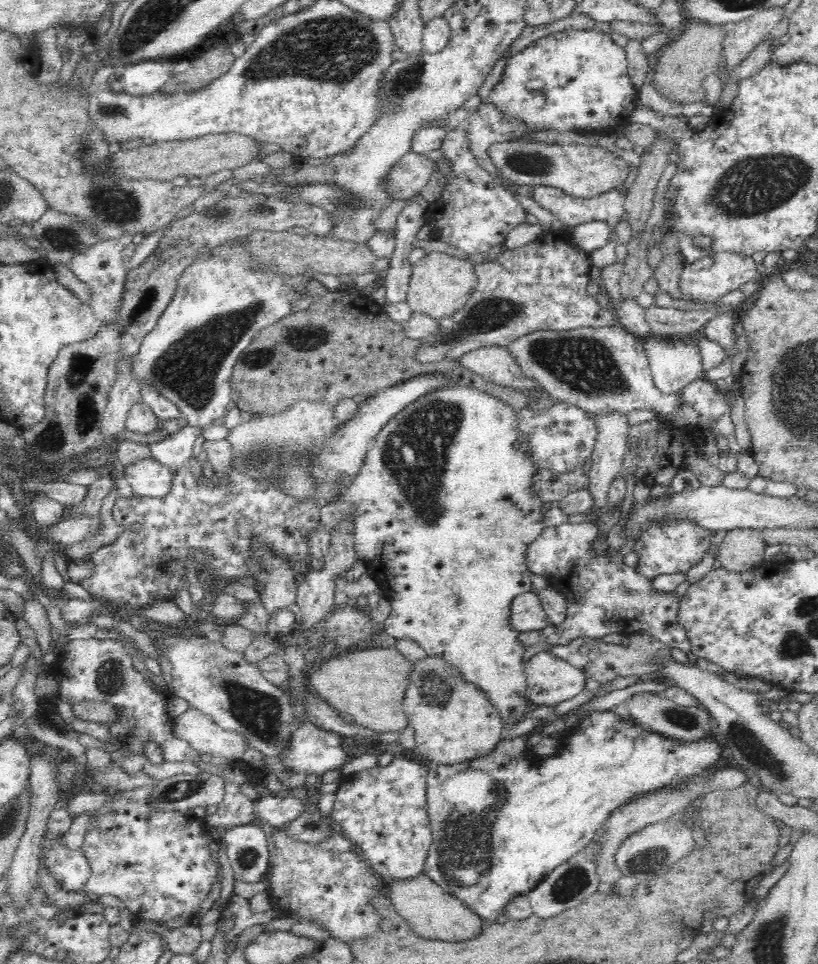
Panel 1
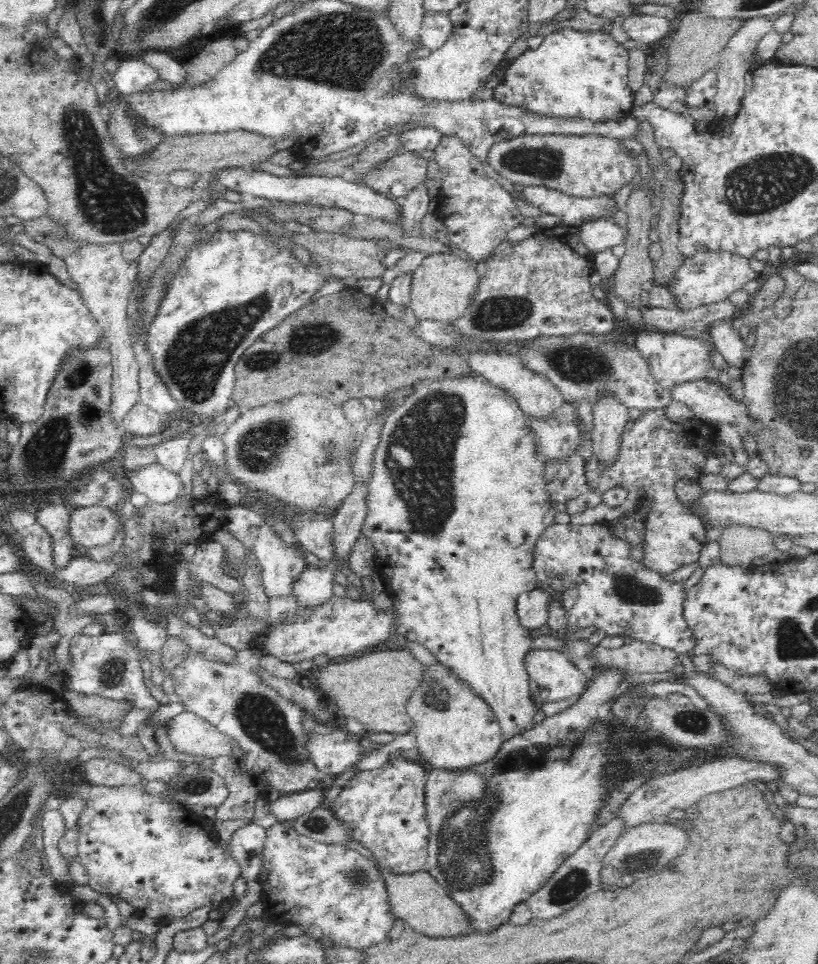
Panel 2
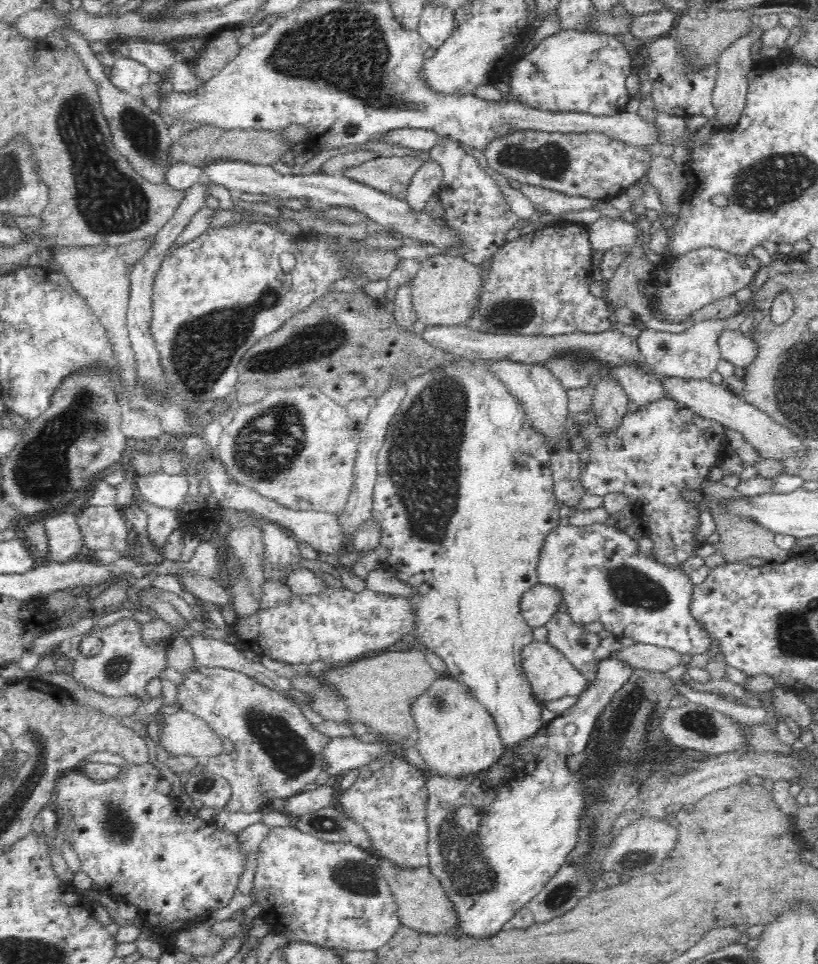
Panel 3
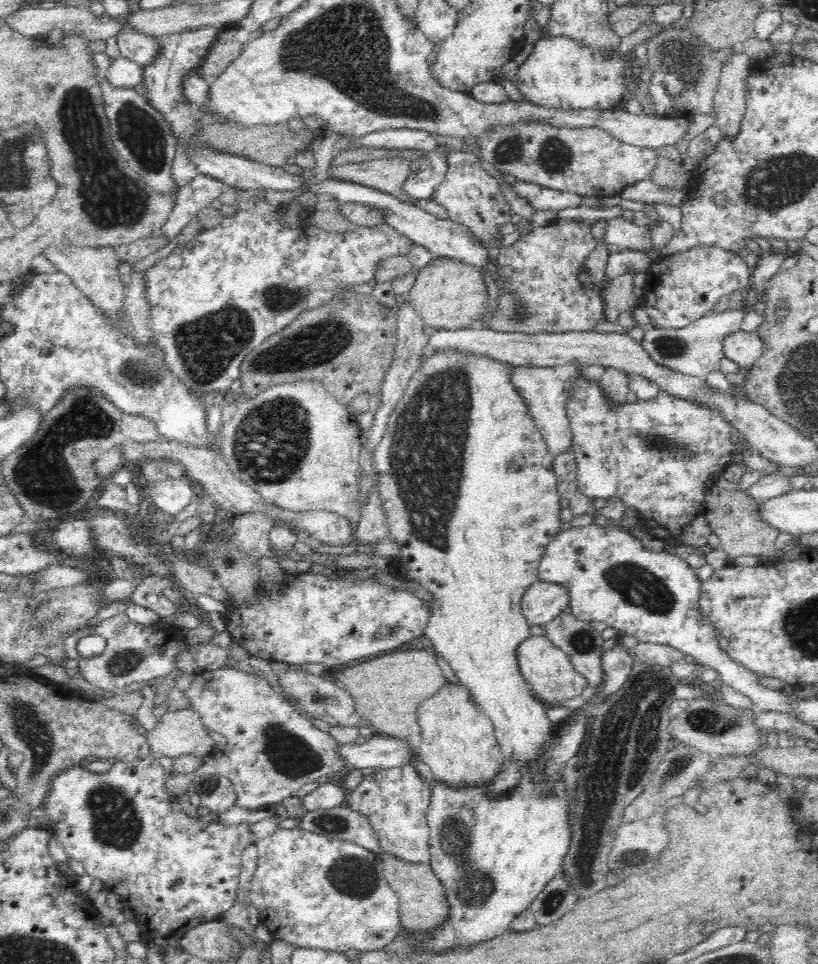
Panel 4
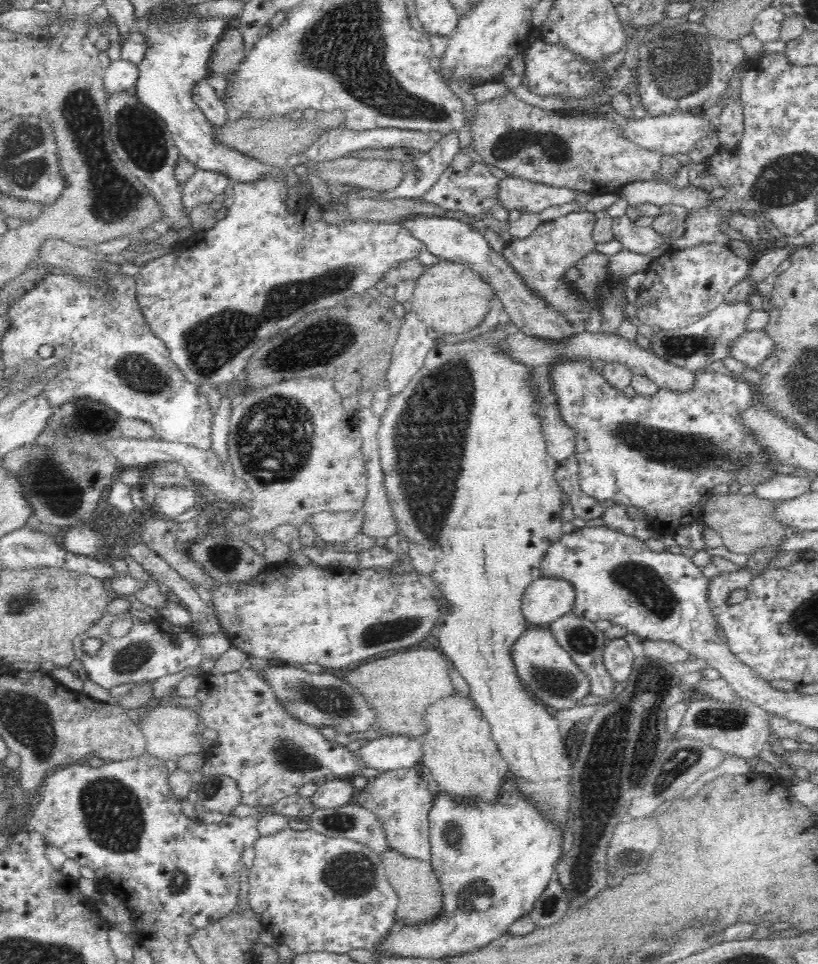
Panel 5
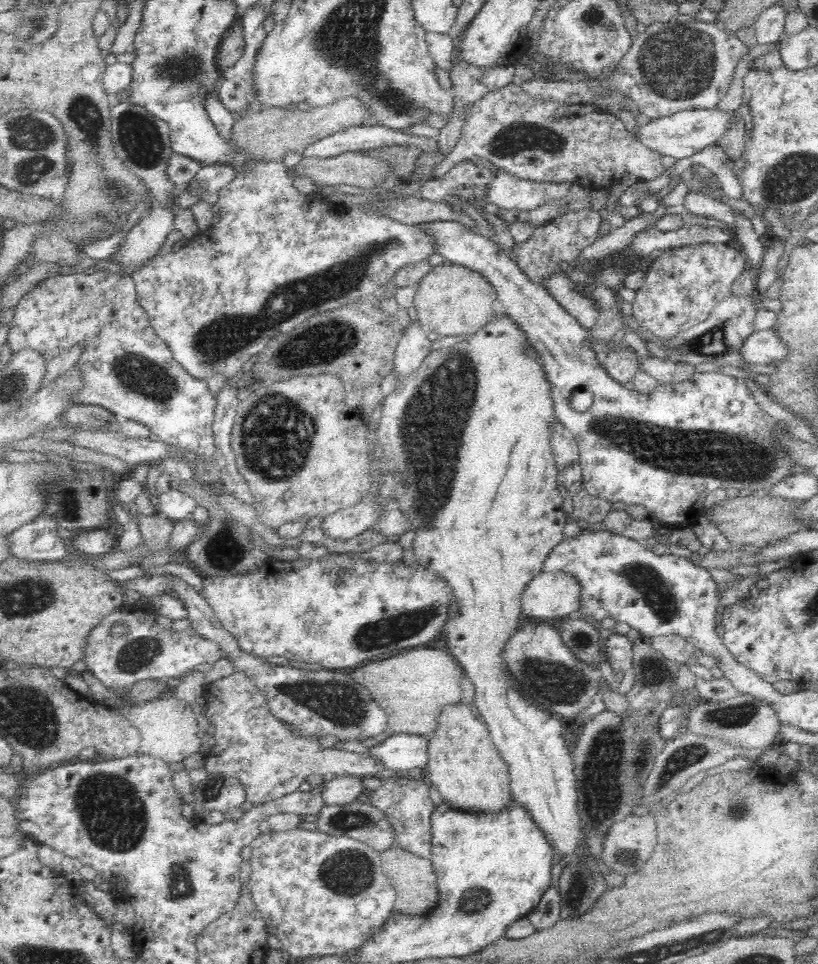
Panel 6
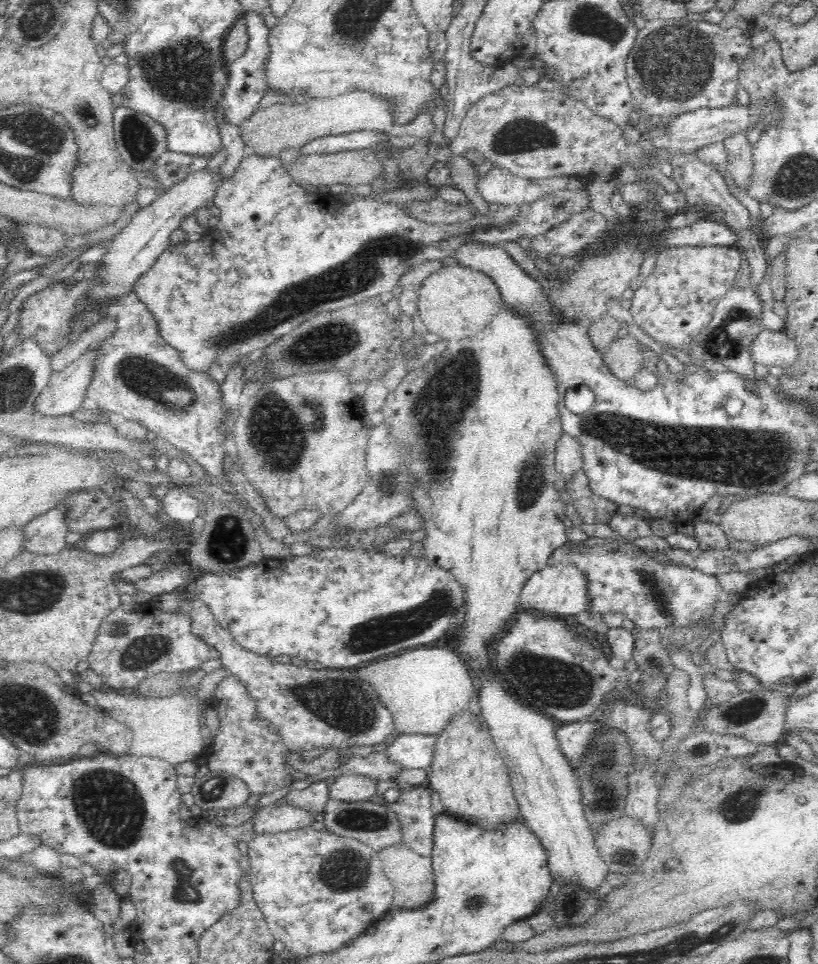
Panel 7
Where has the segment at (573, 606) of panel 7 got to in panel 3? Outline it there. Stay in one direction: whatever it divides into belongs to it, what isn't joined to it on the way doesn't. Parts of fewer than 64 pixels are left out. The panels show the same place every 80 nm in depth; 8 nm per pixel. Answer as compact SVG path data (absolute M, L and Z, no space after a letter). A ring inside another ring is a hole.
M539 582L523 595L521 613L532 628L544 626L559 612L562 602L564 603L563 592L558 587Z

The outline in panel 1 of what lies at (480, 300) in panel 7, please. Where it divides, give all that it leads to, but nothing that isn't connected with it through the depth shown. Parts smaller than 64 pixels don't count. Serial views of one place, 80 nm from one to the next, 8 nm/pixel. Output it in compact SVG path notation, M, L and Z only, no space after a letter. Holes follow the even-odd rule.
M432 251L413 268L406 302L416 314L428 315L434 319L449 318L466 304L476 284L477 276L470 261Z

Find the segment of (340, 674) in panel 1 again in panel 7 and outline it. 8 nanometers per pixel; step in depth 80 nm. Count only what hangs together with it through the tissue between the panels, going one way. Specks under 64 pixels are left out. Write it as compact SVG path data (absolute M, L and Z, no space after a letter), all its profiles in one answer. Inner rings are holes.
M451 645L448 650L420 648L370 664L372 666L358 670L358 676L372 682L384 705L392 711L399 734L438 735L450 722L469 711L472 698L478 696L479 688L474 686L473 673Z

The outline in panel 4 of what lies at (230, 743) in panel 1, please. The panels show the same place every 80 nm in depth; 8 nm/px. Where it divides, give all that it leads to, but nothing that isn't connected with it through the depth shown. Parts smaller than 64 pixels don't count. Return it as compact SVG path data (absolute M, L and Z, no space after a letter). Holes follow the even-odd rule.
M192 707L166 710L157 718L156 726L146 731L149 750L154 756L178 758L192 754L201 758L209 756L216 747L198 712Z

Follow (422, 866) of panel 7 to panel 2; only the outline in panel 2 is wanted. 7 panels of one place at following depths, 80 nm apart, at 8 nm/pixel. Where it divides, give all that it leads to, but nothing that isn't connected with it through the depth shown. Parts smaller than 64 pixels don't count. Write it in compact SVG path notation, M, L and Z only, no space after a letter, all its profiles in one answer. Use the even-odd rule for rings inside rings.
M390 869L381 871L388 887L392 913L410 925L416 933L432 938L450 938L472 933L461 907L427 870L402 874L394 874Z

